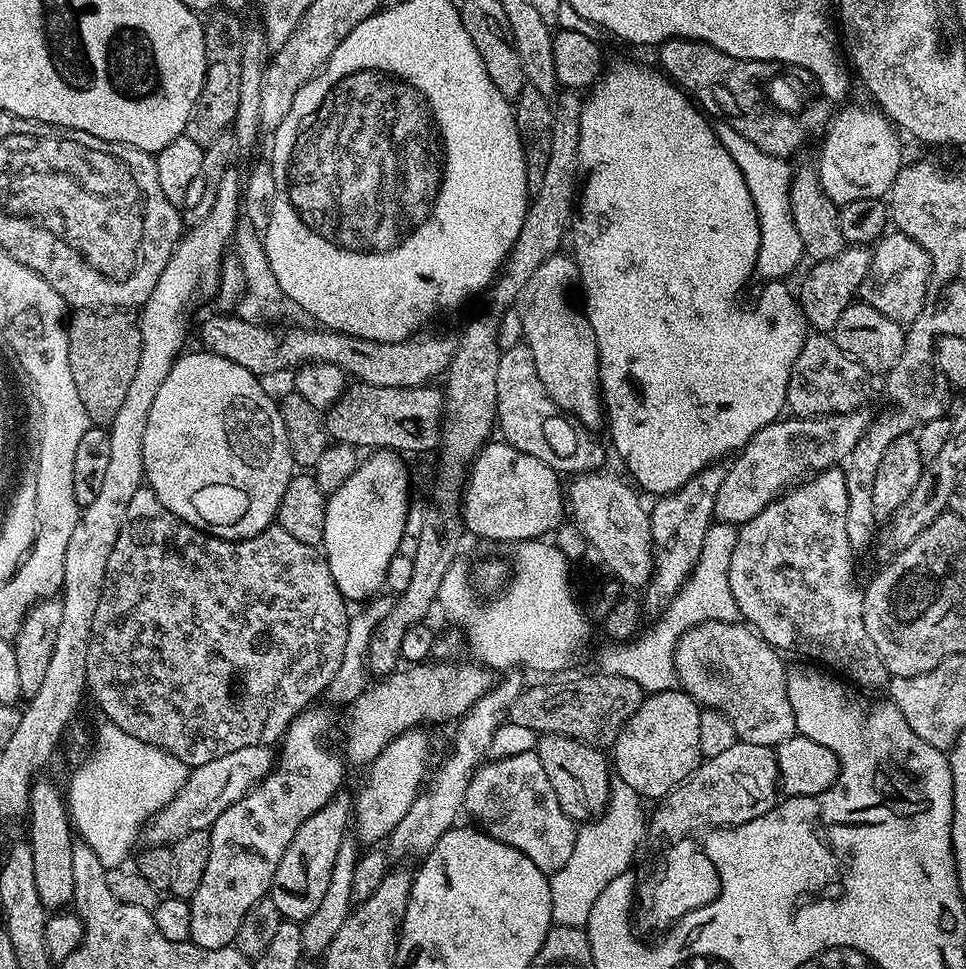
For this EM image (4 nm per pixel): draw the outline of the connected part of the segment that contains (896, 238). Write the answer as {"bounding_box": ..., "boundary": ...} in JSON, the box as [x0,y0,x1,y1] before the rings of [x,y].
{"bounding_box":[862,230,932,326],"boundary":[[[895,230],[889,231],[874,245],[872,265],[862,289],[863,303],[878,310],[878,314],[886,314],[886,318],[907,326],[916,321],[918,314],[922,314],[931,276],[932,263],[928,252],[914,242],[914,238]]]}

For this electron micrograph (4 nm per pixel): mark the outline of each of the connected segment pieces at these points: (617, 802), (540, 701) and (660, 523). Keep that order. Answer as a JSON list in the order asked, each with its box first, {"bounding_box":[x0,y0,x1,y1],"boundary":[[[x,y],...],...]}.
[{"bounding_box":[550,778,646,928],"boundary":[[[619,778],[612,781],[612,793],[608,799],[608,808],[595,820],[589,820],[579,825],[574,842],[574,851],[570,853],[570,862],[562,866],[562,870],[551,873],[550,906],[552,918],[556,924],[571,928],[584,928],[590,918],[590,910],[594,910],[594,902],[614,878],[633,866],[632,859],[640,848],[640,843],[646,836],[645,801],[626,782]]]},{"bounding_box":[507,670,645,750],"boundary":[[[599,670],[593,671],[593,676],[580,676],[577,680],[560,680],[564,678],[556,678],[553,684],[532,684],[529,683],[527,687],[525,687],[524,691],[520,692],[518,698],[514,698],[514,706],[510,706],[510,710],[508,711],[508,719],[507,723],[513,724],[514,726],[526,726],[526,730],[534,730],[538,734],[559,734],[561,736],[569,736],[570,738],[574,738],[578,742],[582,742],[583,744],[589,744],[592,748],[598,748],[601,750],[611,749],[612,745],[616,743],[616,739],[618,738],[618,734],[621,730],[624,729],[624,723],[631,718],[634,713],[638,710],[638,706],[642,706],[642,702],[645,698],[645,691],[634,682],[633,679],[624,678],[624,677],[615,677],[614,674],[606,674],[602,673]]]},{"bounding_box":[646,462,725,614],"boundary":[[[720,462],[703,468],[697,476],[690,478],[690,482],[686,482],[686,486],[668,496],[659,497],[655,501],[656,505],[651,505],[648,517],[654,549],[654,571],[652,579],[646,585],[646,608],[652,614],[659,613],[669,604],[692,575],[702,552],[703,539],[714,523],[715,495],[723,482],[725,471],[725,465]]]}]

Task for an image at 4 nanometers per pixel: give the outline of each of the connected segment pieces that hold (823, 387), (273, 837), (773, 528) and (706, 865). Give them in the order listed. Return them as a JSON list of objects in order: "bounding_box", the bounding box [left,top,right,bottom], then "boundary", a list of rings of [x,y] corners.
[{"bounding_box":[786,334,870,418],"boundary":[[[808,334],[812,336],[804,336],[801,346],[800,353],[798,354],[798,358],[794,358],[794,366],[790,370],[790,382],[788,383],[788,398],[786,401],[787,407],[792,408],[791,415],[796,418],[805,418],[805,417],[820,417],[826,415],[838,415],[843,412],[853,412],[856,409],[863,409],[865,407],[864,399],[868,396],[868,380],[870,380],[870,374],[867,372],[865,368],[861,366],[858,361],[854,358],[850,358],[847,354],[841,350],[841,348],[836,345],[835,340],[832,339],[831,335],[828,334]]]},{"bounding_box":[190,706,345,948],"boundary":[[[309,706],[292,719],[292,724],[279,745],[278,763],[272,773],[241,800],[234,802],[234,806],[218,814],[218,818],[212,823],[206,874],[202,874],[202,882],[190,901],[191,943],[200,948],[227,948],[235,941],[238,926],[242,924],[242,918],[246,918],[246,910],[269,895],[278,862],[282,862],[282,854],[286,854],[290,838],[298,834],[298,826],[302,826],[302,822],[306,822],[310,814],[322,810],[322,806],[326,806],[326,802],[333,800],[343,789],[340,787],[344,784],[345,757],[339,751],[336,753],[324,748],[320,741],[324,731],[332,724],[332,716],[326,709],[316,707],[320,706]]]},{"bounding_box":[730,467,890,690],"boundary":[[[832,467],[828,471],[817,472],[807,482],[800,482],[791,490],[784,492],[783,495],[777,497],[772,504],[766,506],[756,517],[750,518],[746,523],[739,525],[734,554],[730,556],[730,590],[734,594],[734,600],[740,610],[740,616],[755,631],[759,632],[763,640],[772,645],[773,648],[784,654],[797,652],[800,655],[797,657],[807,658],[809,661],[815,662],[833,673],[842,674],[843,679],[851,682],[857,689],[872,690],[868,688],[880,688],[880,690],[884,690],[888,687],[890,673],[882,662],[882,654],[878,654],[878,646],[874,646],[873,640],[870,639],[870,634],[866,631],[864,593],[861,585],[858,586],[852,581],[856,576],[856,564],[852,561],[854,553],[850,546],[850,538],[846,534],[847,509],[846,478],[839,467]]]},{"bounding_box":[638,839,721,931],"boundary":[[[693,839],[673,841],[660,868],[638,888],[638,922],[650,929],[667,931],[686,914],[701,909],[716,900],[721,892],[721,876],[717,867]]]}]

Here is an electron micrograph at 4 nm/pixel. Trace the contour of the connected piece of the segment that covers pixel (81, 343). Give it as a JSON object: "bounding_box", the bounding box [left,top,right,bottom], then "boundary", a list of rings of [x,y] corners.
{"bounding_box":[67,310,140,426],"boundary":[[[76,310],[67,321],[70,374],[74,374],[74,386],[78,386],[78,398],[86,406],[89,421],[96,426],[111,425],[114,414],[126,402],[134,370],[138,370],[140,329],[128,316],[124,310]]]}

